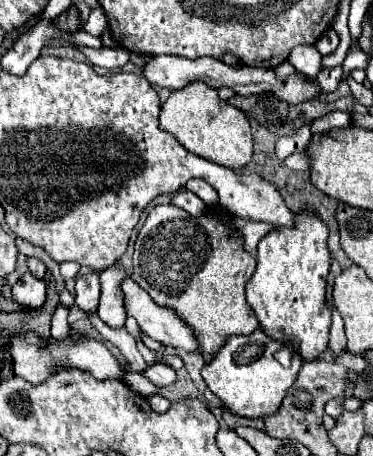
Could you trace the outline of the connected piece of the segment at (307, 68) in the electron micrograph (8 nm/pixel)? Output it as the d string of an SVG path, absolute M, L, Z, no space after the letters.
M303 44L303 46L297 46L295 50L291 50L291 56L289 56L289 62L299 70L303 72L305 76L309 78L315 78L321 70L321 54L319 50L313 46L313 44Z

